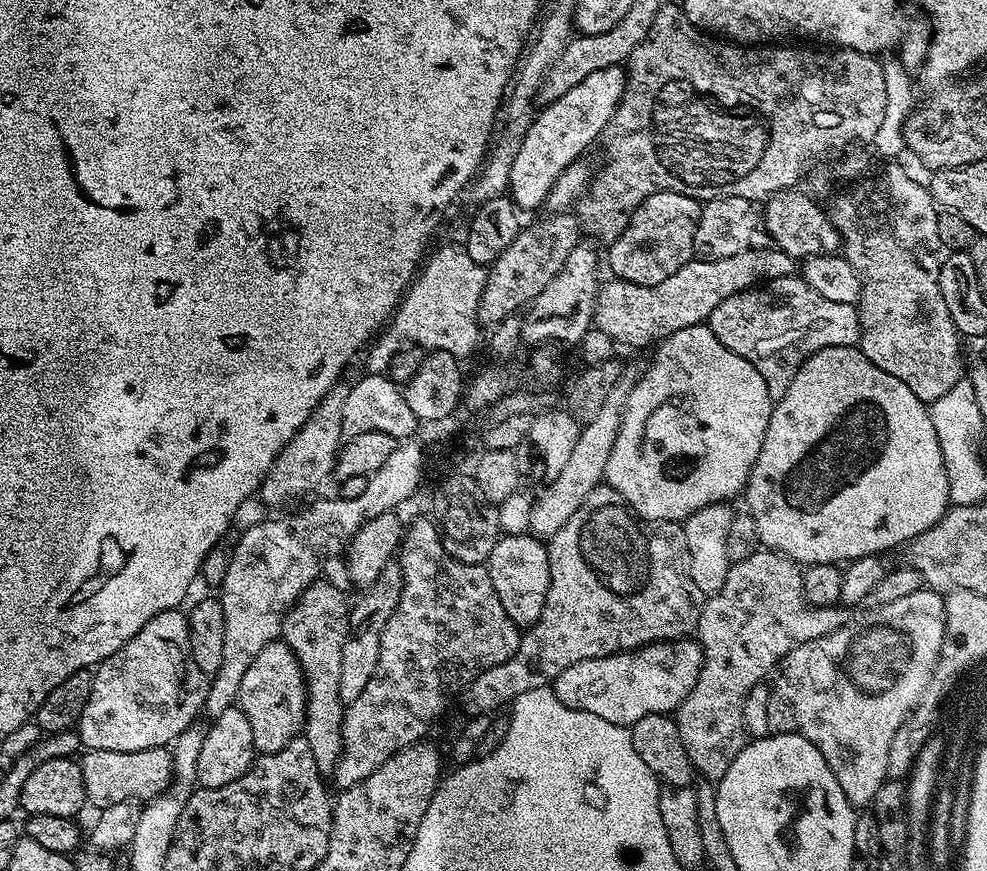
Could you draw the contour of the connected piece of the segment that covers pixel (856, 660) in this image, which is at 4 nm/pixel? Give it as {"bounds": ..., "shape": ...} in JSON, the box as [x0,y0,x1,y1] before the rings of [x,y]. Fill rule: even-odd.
{"bounds":[778,590,944,810],"shape":[[[931,590],[923,591],[906,591],[904,598],[898,598],[898,602],[890,602],[890,606],[882,606],[872,618],[876,620],[862,625],[861,628],[845,626],[817,640],[811,640],[805,644],[797,644],[784,657],[778,668],[778,673],[780,672],[780,688],[778,688],[778,692],[779,695],[786,697],[790,702],[790,706],[794,706],[794,714],[798,718],[800,735],[808,739],[819,750],[822,758],[826,758],[830,770],[834,770],[834,778],[838,778],[838,786],[842,786],[846,798],[852,803],[852,807],[857,810],[867,809],[871,805],[874,794],[878,794],[878,790],[883,786],[884,781],[888,779],[886,758],[890,758],[890,742],[894,742],[894,734],[898,734],[902,722],[915,710],[917,702],[922,698],[922,694],[934,674],[936,663],[940,657],[942,642],[944,641],[944,596]]]}

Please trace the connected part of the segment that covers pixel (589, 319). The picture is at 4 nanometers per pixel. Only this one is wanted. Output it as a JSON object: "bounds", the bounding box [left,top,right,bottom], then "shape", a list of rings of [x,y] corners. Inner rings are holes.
{"bounds":[522,242,602,346],"shape":[[[584,242],[574,246],[574,250],[570,250],[570,258],[566,258],[566,263],[562,265],[562,270],[558,270],[558,274],[550,278],[546,290],[539,292],[523,313],[522,340],[525,345],[540,344],[543,340],[569,340],[572,346],[576,346],[593,327],[594,289],[598,284],[596,271],[602,268],[602,260],[601,257],[600,260],[596,257],[597,249],[592,248],[587,248],[587,243]]]}

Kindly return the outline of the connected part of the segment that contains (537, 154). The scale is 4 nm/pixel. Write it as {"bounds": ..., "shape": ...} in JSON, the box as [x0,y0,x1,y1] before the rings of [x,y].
{"bounds":[507,64,625,209],"shape":[[[619,64],[598,70],[595,74],[582,78],[582,82],[574,86],[574,90],[566,90],[562,98],[558,98],[553,104],[543,105],[535,113],[530,130],[526,130],[522,138],[522,146],[518,146],[514,166],[510,166],[507,195],[512,197],[517,209],[539,209],[550,194],[550,186],[554,186],[558,174],[579,161],[584,156],[583,152],[599,141],[624,93],[625,79],[625,69]]]}

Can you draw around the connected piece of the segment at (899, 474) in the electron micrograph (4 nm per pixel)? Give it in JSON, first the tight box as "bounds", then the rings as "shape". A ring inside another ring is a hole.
{"bounds":[746,347,950,566],"shape":[[[859,347],[823,348],[804,359],[804,364],[796,371],[790,382],[790,390],[782,394],[780,400],[772,405],[770,422],[766,426],[766,434],[762,438],[762,450],[758,450],[758,458],[748,475],[746,511],[754,518],[754,526],[758,526],[761,545],[765,549],[787,556],[789,560],[800,566],[810,564],[839,565],[840,560],[851,562],[860,556],[874,556],[887,553],[887,548],[895,544],[907,545],[915,536],[930,530],[948,513],[950,507],[950,486],[946,478],[946,466],[942,458],[942,444],[938,442],[938,434],[934,434],[934,422],[930,422],[929,405],[919,400],[902,382],[902,378],[894,378],[894,374],[886,374],[886,370],[878,370],[870,358],[860,351]]]}

